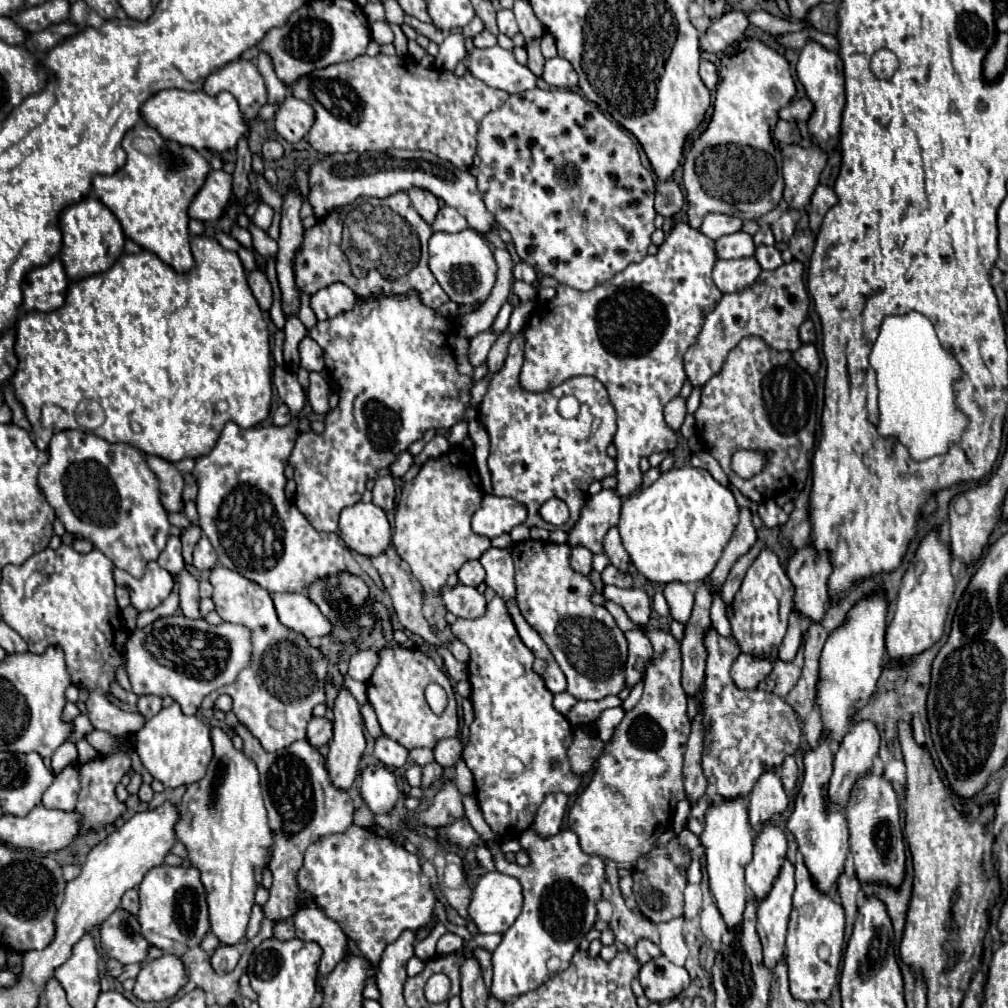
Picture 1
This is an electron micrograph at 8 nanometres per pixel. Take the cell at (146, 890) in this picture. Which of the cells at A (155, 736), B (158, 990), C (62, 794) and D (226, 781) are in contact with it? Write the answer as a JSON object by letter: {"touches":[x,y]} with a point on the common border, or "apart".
{"A":"apart","B":{"touches":[173,955]},"C":"apart","D":{"touches":[205,893]}}

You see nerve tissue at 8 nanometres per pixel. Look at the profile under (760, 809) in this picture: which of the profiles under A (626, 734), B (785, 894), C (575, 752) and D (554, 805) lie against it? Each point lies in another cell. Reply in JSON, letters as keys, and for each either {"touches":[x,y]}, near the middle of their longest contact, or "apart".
{"A":"apart","B":"apart","C":"apart","D":"apart"}

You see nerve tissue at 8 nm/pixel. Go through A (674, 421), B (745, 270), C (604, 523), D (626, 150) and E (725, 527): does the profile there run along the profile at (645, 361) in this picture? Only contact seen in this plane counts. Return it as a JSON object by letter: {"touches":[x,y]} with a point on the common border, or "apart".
{"A":{"touches":[664,416]},"B":{"touches":[713,279]},"C":{"touches":[619,493]},"D":{"touches":[605,281]},"E":{"touches":[632,492]}}

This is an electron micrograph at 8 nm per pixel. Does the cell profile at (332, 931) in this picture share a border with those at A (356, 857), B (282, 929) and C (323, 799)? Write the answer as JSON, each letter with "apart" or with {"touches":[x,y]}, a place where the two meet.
{"A":{"touches":[337,923]},"B":{"touches":[294,927]},"C":{"touches":[305,907]}}

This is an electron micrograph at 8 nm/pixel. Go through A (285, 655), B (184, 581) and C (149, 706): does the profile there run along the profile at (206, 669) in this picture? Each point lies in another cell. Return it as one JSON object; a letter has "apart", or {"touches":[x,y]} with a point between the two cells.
{"A":{"touches":[244,668]},"B":{"touches":[188,616]},"C":{"touches":[151,694]}}

